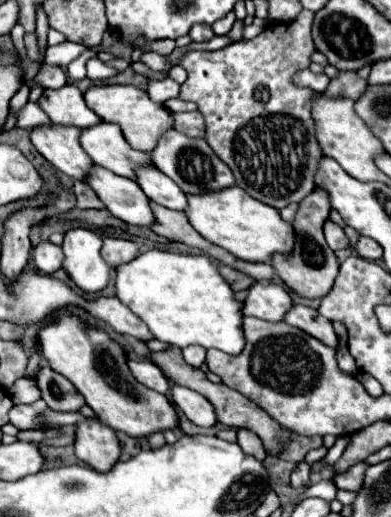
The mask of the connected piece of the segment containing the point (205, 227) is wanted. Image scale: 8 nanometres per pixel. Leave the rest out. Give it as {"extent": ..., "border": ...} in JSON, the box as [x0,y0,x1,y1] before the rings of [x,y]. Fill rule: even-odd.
{"extent":[186,186,296,262],"border":[[[232,186],[232,188],[224,190],[224,192],[210,192],[208,196],[188,196],[186,216],[188,216],[190,224],[206,240],[210,240],[212,244],[228,250],[230,254],[234,254],[236,258],[246,260],[246,262],[266,262],[266,260],[272,260],[272,256],[276,256],[276,254],[288,256],[294,250],[294,238],[296,238],[296,234],[294,234],[292,222],[286,222],[276,208],[272,208],[268,204],[262,204],[260,200],[248,196],[240,186]]]}

